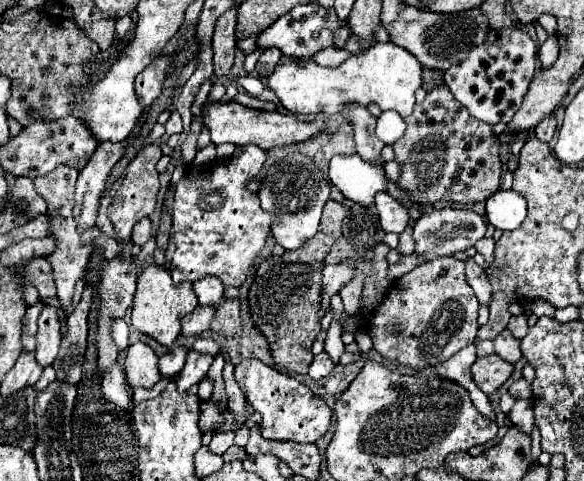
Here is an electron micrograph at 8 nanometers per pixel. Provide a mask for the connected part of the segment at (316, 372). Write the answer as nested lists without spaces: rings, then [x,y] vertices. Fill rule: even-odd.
[[[321,352],[319,356],[315,356],[315,360],[313,360],[313,364],[309,366],[309,372],[307,372],[307,374],[309,374],[311,380],[321,380],[321,378],[329,376],[331,370],[333,370],[331,358],[329,358],[325,352]]]

